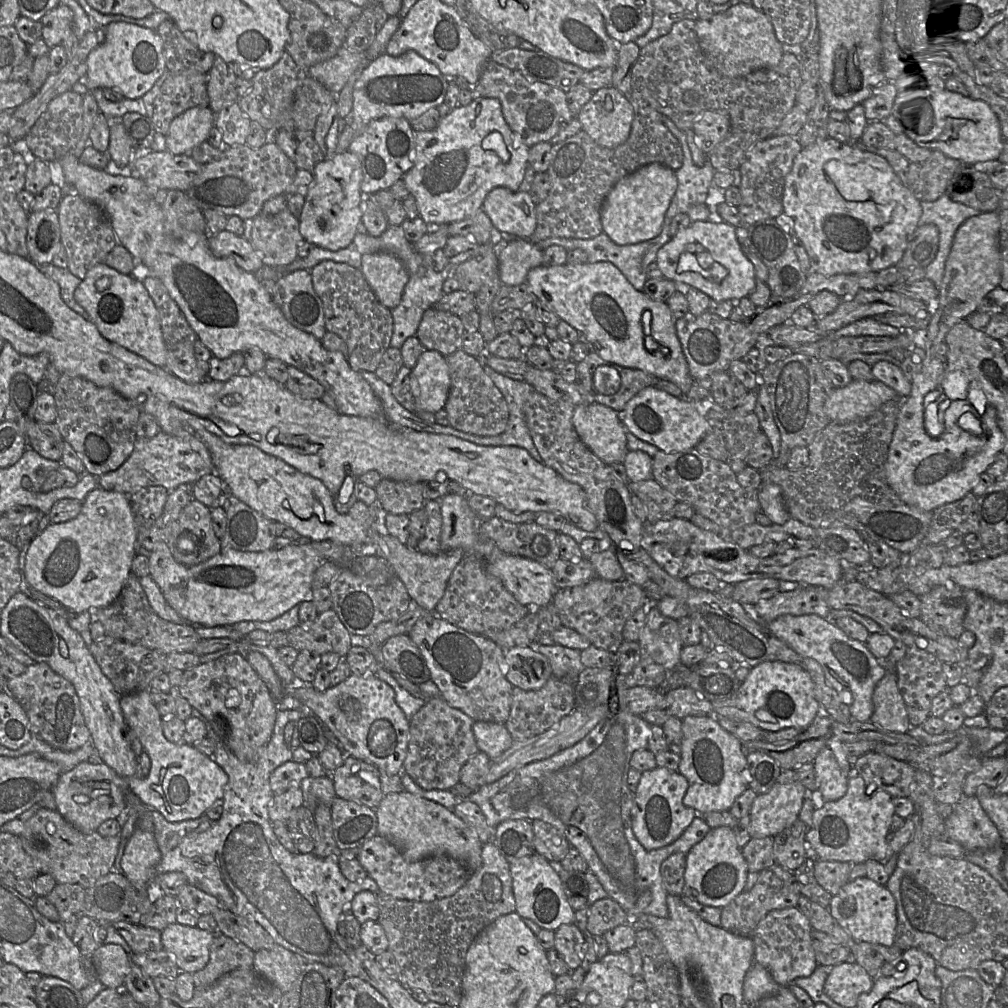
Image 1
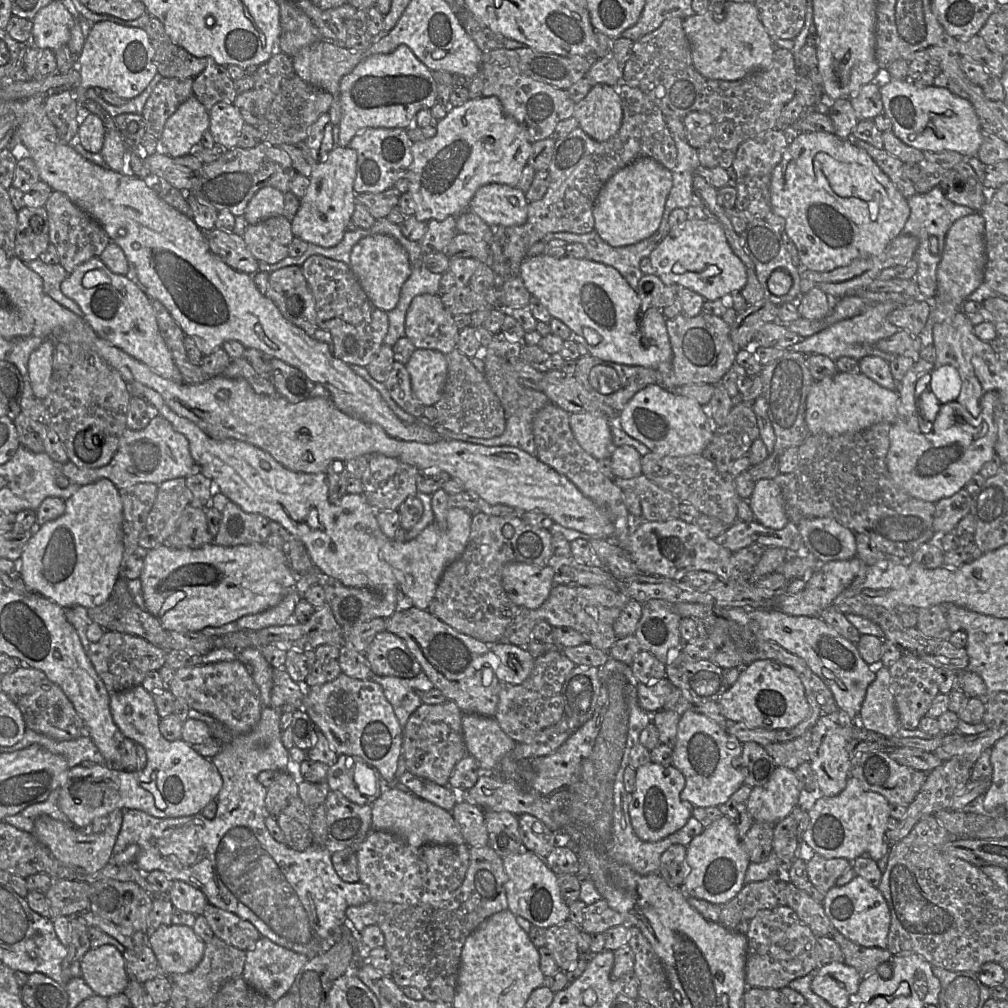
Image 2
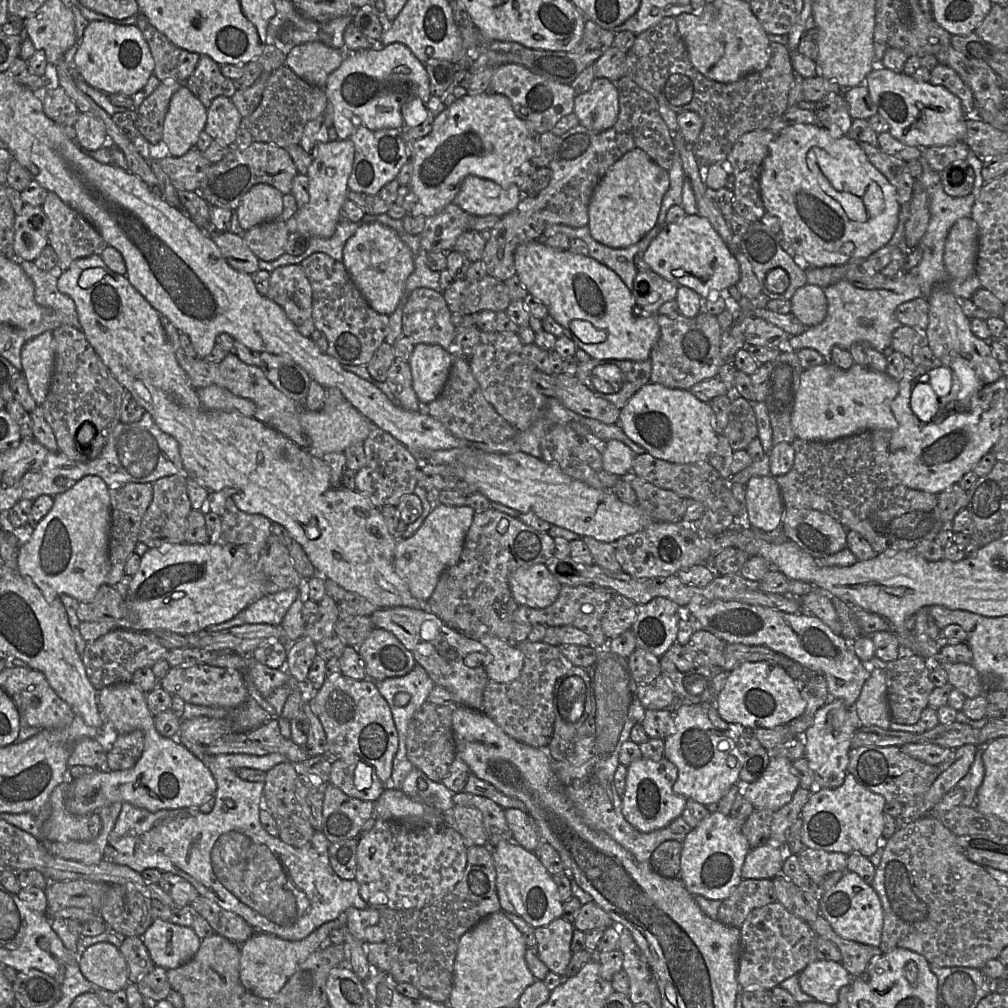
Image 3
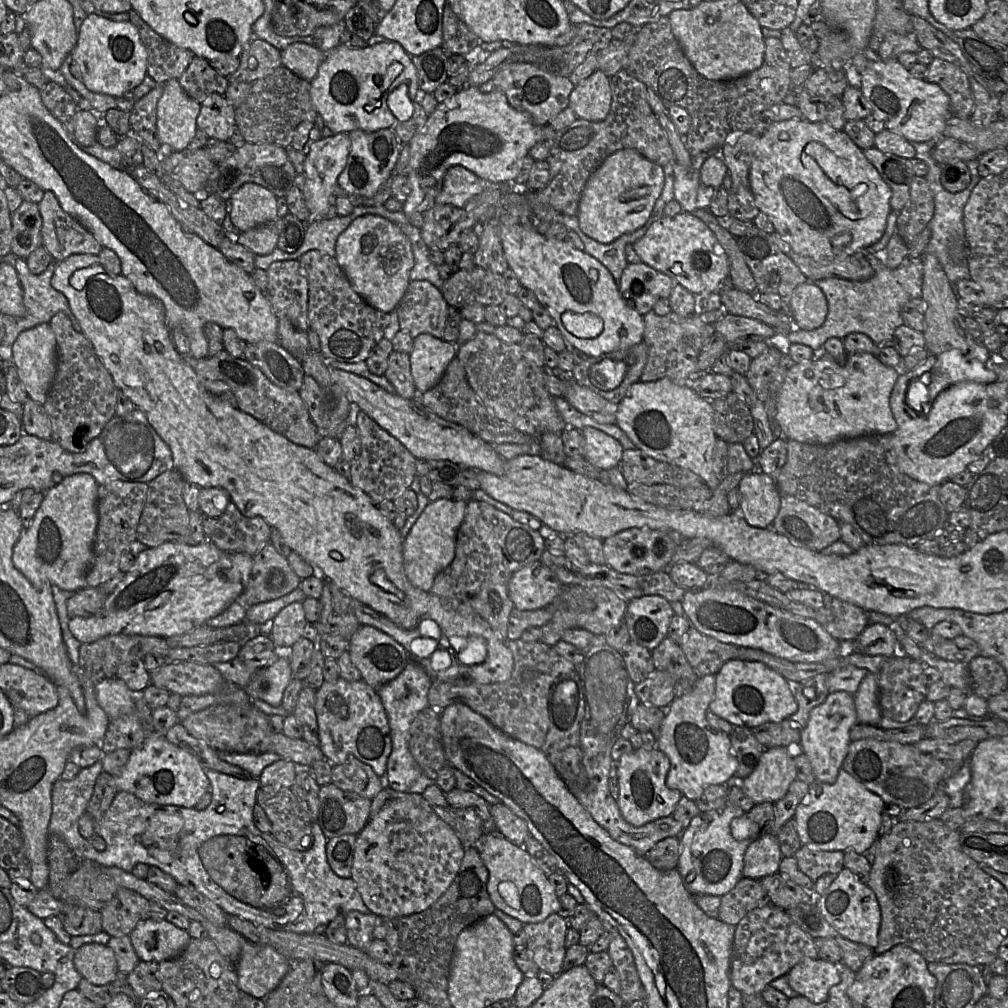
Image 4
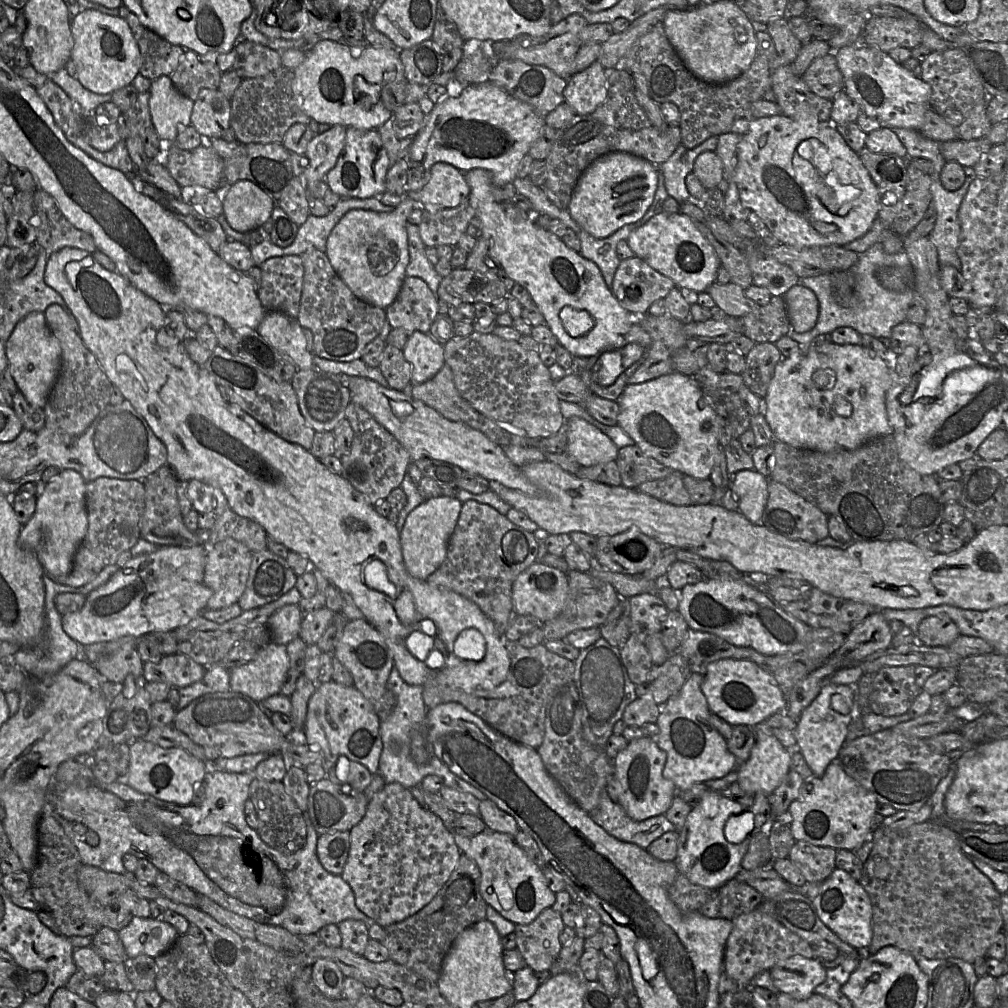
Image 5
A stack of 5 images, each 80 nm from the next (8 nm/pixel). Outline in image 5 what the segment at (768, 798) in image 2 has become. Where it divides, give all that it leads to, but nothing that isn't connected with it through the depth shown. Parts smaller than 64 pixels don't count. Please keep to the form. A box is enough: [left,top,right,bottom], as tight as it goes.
[737,731,791,796]

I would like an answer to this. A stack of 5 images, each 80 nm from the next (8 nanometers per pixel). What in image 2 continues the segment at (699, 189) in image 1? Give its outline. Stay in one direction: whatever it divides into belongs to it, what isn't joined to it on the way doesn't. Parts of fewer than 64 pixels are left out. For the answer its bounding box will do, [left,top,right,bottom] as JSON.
[662,133,707,221]

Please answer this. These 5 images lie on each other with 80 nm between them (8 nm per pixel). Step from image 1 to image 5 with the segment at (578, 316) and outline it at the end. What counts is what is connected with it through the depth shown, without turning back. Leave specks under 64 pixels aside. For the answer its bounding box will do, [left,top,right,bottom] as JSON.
[464,169,645,357]

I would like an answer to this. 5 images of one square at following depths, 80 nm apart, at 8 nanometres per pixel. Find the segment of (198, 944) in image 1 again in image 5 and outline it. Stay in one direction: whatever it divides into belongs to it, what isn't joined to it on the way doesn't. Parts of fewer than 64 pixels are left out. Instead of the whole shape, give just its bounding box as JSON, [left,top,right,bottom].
[118,917,179,958]

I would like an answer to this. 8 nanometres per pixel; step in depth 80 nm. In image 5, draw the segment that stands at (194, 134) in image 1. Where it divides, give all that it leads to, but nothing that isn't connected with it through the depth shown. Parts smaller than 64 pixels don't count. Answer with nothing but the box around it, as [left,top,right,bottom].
[149,76,194,142]

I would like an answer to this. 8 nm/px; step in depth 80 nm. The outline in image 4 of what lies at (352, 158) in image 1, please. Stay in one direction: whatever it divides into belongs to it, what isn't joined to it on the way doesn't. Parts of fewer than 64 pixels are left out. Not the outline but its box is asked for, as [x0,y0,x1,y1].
[304,133,350,221]

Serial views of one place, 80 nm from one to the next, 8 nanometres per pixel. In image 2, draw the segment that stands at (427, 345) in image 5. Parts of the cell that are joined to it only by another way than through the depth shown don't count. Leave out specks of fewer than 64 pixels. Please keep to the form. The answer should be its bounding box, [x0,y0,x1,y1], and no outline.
[406,349,447,406]

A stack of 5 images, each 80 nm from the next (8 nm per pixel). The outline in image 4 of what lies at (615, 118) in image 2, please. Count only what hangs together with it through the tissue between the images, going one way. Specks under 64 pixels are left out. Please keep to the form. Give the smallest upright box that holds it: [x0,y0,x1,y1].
[569,69,611,121]

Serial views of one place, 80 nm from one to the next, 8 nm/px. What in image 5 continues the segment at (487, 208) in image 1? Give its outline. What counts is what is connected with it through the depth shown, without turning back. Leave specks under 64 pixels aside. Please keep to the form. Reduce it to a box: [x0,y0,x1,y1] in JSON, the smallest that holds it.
[406,163,470,214]

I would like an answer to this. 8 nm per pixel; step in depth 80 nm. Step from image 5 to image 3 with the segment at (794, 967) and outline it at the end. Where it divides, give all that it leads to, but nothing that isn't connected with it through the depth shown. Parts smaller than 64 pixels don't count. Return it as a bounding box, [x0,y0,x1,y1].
[799,959,853,1006]

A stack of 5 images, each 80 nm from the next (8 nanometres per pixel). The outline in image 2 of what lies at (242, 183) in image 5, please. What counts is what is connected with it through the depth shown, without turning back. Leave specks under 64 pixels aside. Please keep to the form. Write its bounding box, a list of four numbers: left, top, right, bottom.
[244,187,284,225]

